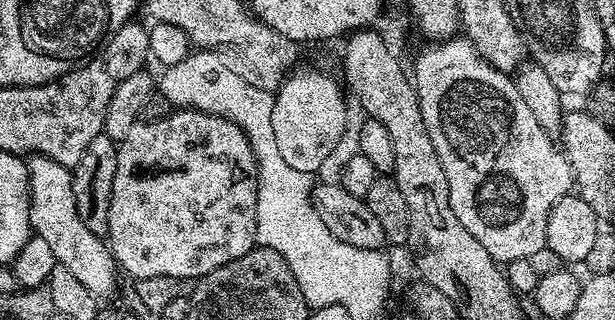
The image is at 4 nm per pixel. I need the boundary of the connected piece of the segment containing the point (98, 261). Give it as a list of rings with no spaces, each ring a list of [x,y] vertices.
[[[33,155],[27,165],[33,233],[53,248],[57,265],[70,270],[70,274],[74,274],[86,290],[93,292],[97,298],[110,295],[116,288],[118,265],[107,243],[88,230],[82,218],[78,218],[78,210],[74,206],[72,169],[38,155]]]

